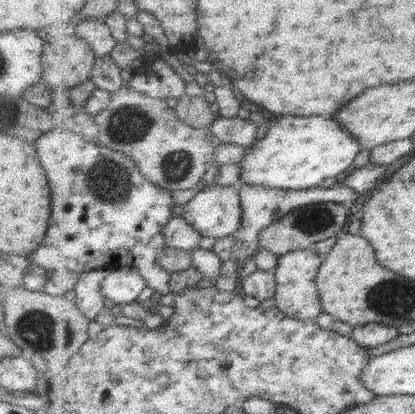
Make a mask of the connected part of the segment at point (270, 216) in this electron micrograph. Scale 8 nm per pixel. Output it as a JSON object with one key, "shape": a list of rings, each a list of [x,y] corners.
{"shape":[[[346,183],[335,184],[331,188],[310,188],[310,189],[280,189],[278,187],[264,187],[262,185],[239,184],[239,194],[243,207],[243,222],[241,230],[236,231],[232,237],[217,238],[211,248],[224,262],[240,261],[253,258],[260,251],[259,235],[266,227],[277,222],[281,217],[288,215],[293,209],[308,205],[309,203],[336,202],[345,205],[356,201],[360,193],[346,186]]]}

